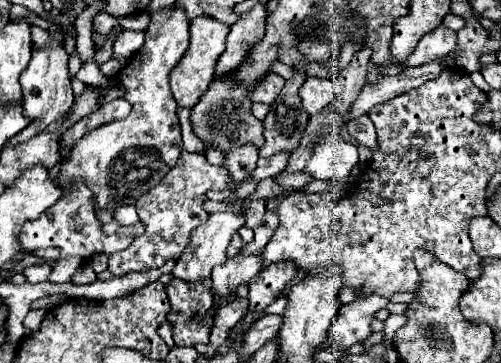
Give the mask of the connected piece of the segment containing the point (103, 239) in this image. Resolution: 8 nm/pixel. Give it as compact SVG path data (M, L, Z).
M79 184L79 188L75 188L75 192L65 192L37 220L29 220L21 232L21 244L23 244L25 252L49 247L61 248L61 256L59 256L57 264L53 266L51 282L71 282L75 270L83 262L87 262L93 254L119 252L119 250L127 248L131 244L131 240L133 240L131 236L119 236L119 234L107 236L107 234L103 234L101 222L97 220L95 210L93 210L93 196L91 196L91 192L87 192L87 188L83 188L83 184Z

